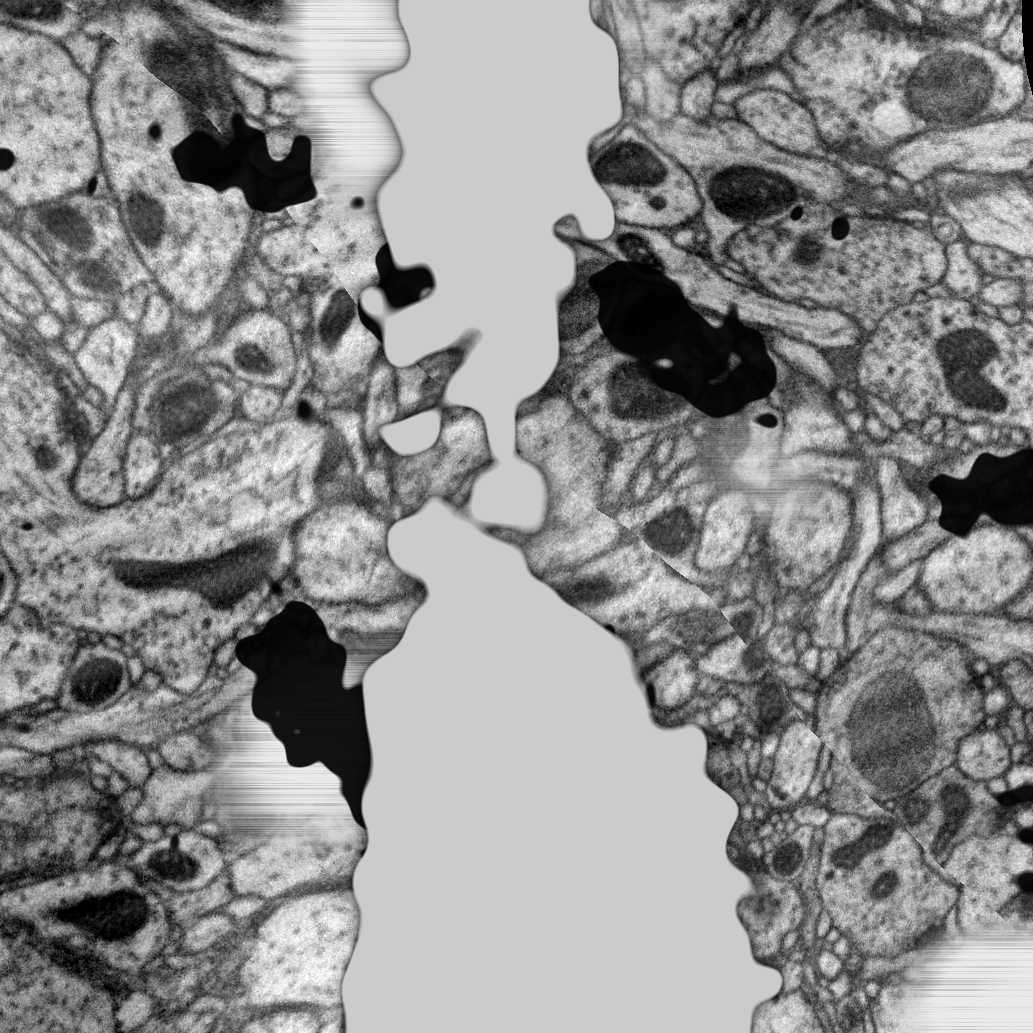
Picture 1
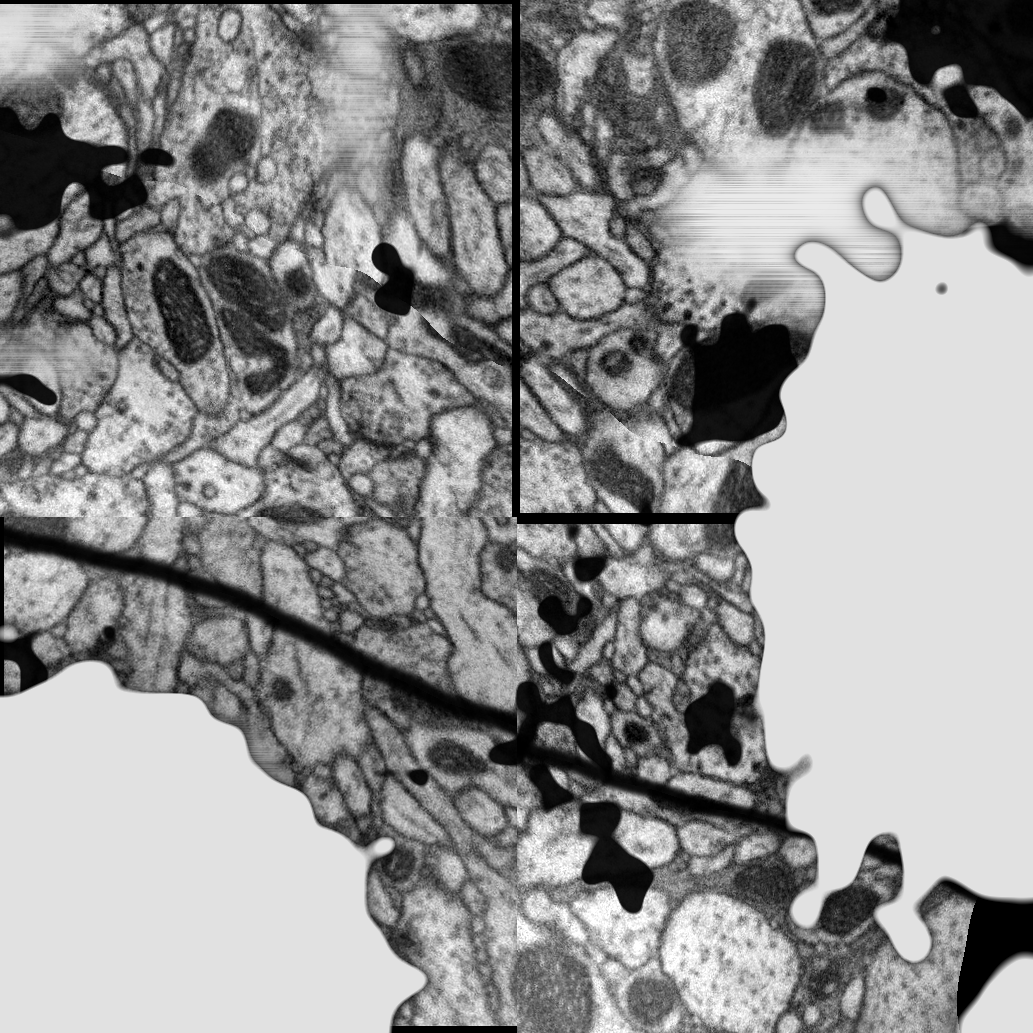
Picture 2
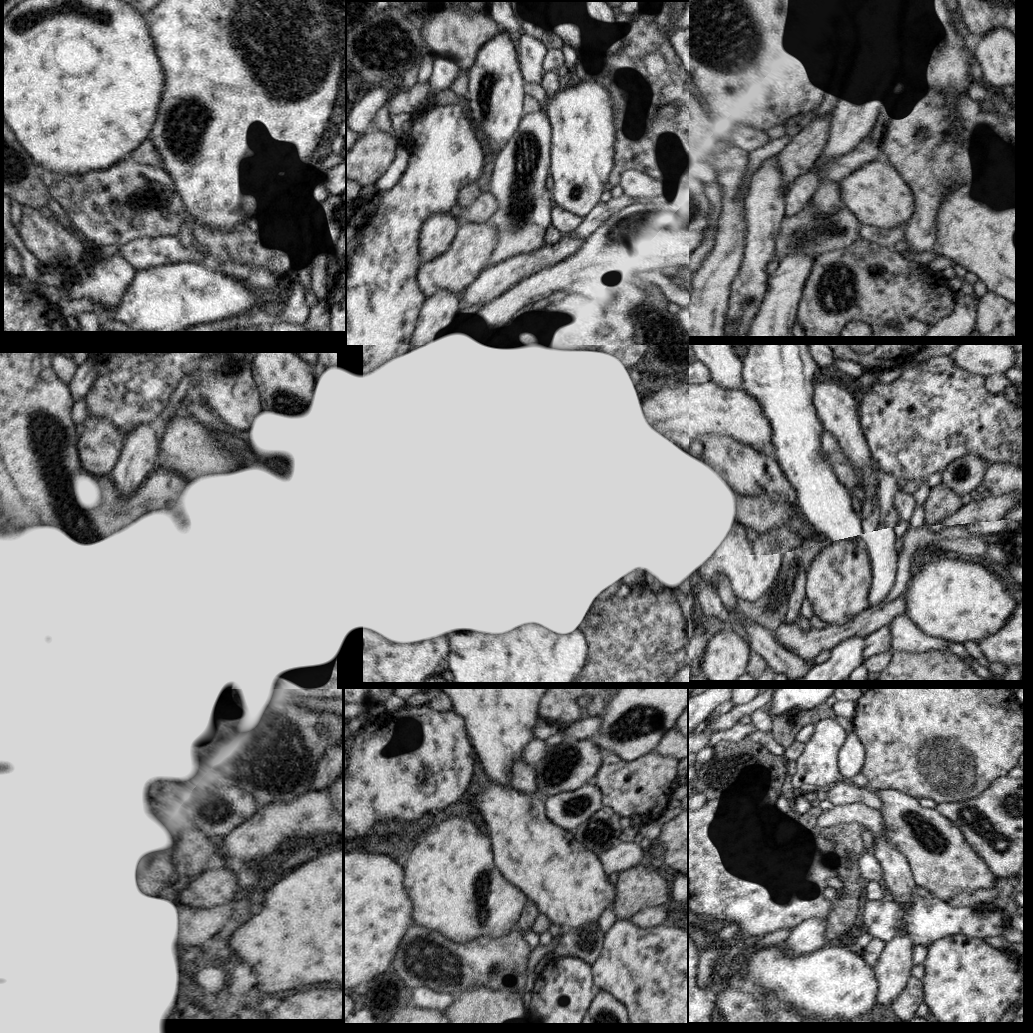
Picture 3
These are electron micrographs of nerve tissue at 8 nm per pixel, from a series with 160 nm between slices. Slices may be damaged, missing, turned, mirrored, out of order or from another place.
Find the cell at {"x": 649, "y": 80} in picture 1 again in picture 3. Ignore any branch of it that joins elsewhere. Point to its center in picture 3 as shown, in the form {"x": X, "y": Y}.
{"x": 702, "y": 329}

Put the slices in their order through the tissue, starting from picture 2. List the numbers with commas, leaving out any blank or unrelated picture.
2, 3, 1

